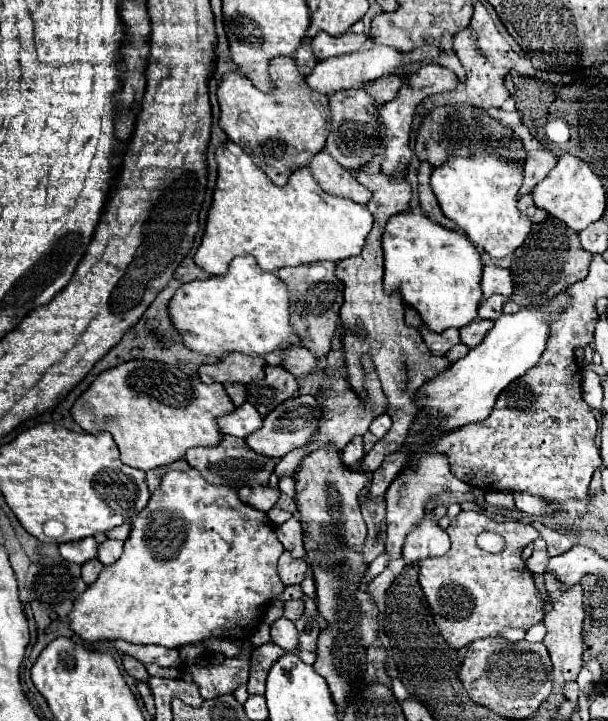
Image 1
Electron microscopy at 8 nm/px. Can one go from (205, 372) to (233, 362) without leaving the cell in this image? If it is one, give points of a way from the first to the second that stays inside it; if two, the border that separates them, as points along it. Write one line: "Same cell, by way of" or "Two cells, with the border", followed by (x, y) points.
Same cell, by way of (220, 372)

